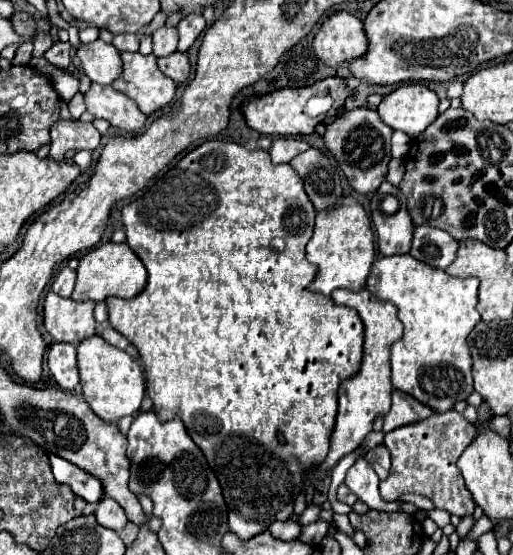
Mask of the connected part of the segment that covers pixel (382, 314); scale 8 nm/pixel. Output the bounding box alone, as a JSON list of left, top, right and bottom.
[308,287,404,483]

